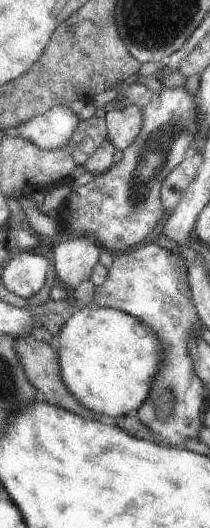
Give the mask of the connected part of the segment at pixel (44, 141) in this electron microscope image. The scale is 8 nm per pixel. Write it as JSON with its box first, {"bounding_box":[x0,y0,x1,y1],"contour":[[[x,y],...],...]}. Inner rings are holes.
{"bounding_box":[16,105,81,150],"contour":[[[57,105],[16,128],[21,137],[37,148],[53,150],[68,144],[81,121],[67,105]]]}

